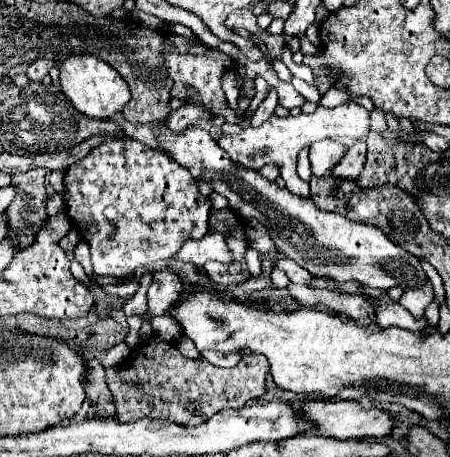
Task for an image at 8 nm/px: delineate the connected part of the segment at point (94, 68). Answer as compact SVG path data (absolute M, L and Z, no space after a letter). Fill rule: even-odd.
M70 56L60 64L60 86L72 106L88 118L112 118L122 112L130 100L130 90L124 78L106 62L94 56Z

